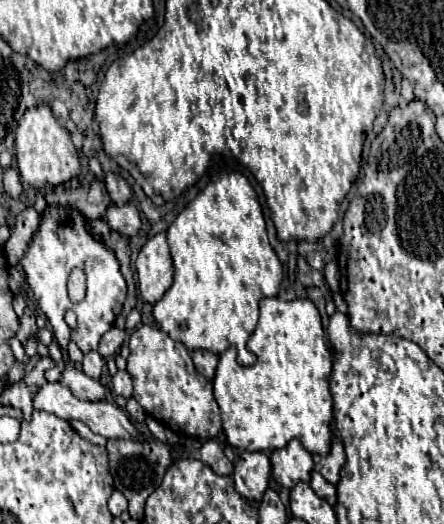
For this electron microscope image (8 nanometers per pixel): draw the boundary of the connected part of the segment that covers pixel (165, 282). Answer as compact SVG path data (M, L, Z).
M160 232L152 236L140 250L136 258L138 270L138 288L140 296L154 304L164 296L164 292L172 286L172 258L166 242L166 234Z

